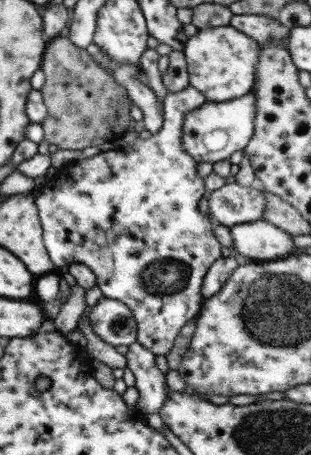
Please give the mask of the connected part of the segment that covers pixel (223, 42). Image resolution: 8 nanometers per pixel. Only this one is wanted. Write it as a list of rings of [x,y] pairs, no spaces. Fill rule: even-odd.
[[[232,26],[197,30],[189,40],[185,41],[182,53],[186,62],[188,84],[201,92],[206,101],[221,103],[236,99],[247,94],[254,86],[254,72],[260,53],[259,44]]]

